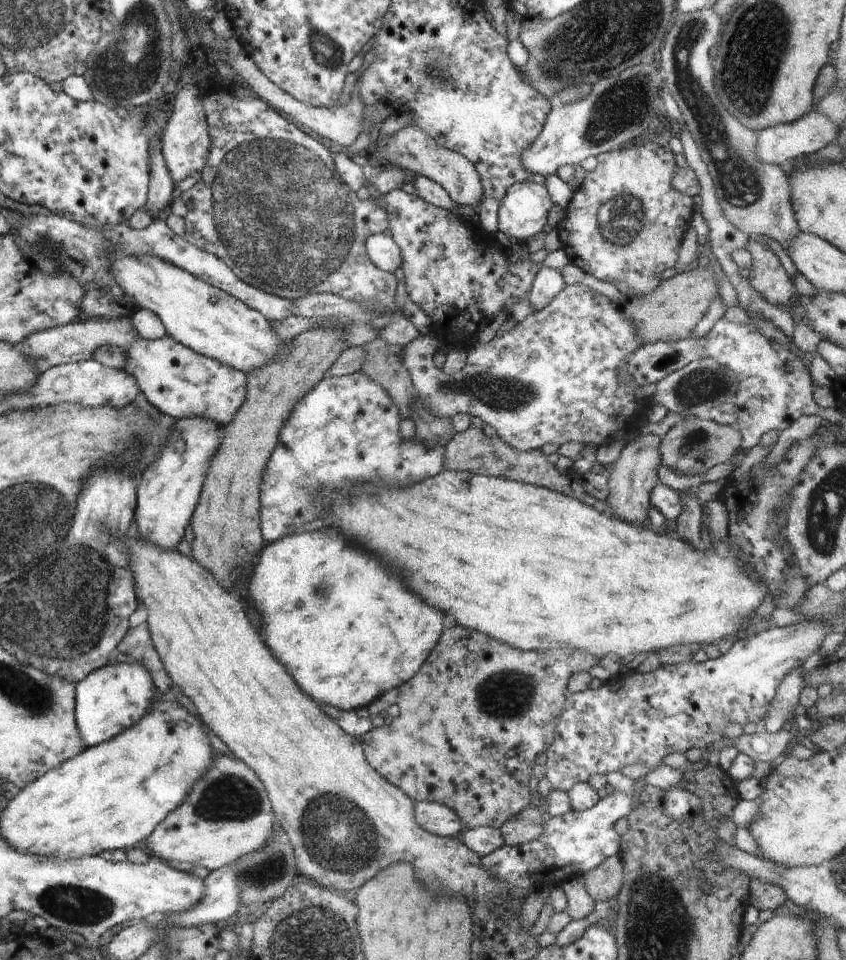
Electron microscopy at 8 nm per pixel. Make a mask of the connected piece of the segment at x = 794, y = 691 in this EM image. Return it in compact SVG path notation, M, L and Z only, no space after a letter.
M803 666L794 668L776 690L774 699L768 708L768 716L764 720L766 733L782 730L785 722L793 717L793 708L799 702L801 690L805 688Z

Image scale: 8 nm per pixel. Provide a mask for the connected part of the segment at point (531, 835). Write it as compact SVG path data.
M529 806L499 829L505 845L518 847L540 836L547 816L541 814L539 809Z

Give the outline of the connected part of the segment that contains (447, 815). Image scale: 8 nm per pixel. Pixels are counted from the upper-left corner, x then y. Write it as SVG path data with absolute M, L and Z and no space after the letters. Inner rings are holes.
M433 801L416 802L414 815L424 831L440 837L460 838L464 831L458 816L450 808Z

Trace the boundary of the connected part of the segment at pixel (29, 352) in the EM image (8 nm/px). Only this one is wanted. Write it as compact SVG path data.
M87 318L76 320L65 326L53 327L30 334L22 340L22 353L28 359L43 359L47 367L88 361L93 359L94 352L103 345L115 345L127 350L131 343L142 339L131 324L132 318L120 321L96 321Z

